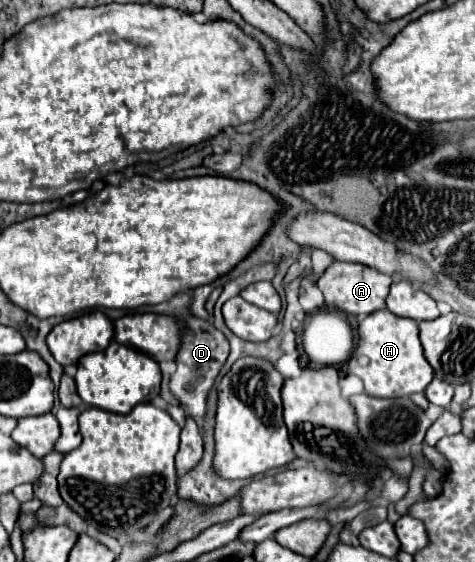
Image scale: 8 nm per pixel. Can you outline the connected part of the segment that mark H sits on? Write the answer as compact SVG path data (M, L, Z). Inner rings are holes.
M377 310L359 322L359 344L347 362L349 372L359 376L365 392L377 398L401 398L423 392L433 380L433 368L423 356L417 322L399 318L389 310Z

